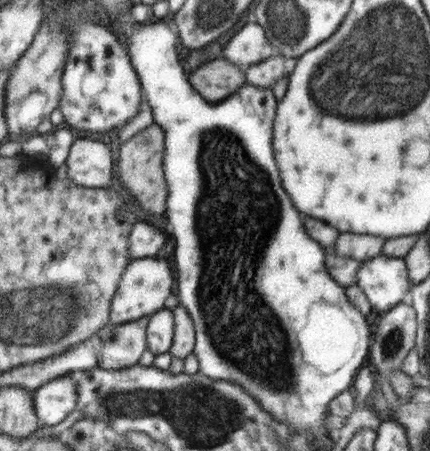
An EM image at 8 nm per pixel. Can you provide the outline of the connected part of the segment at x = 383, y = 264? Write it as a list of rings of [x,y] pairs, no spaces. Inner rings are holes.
[[[375,256],[361,262],[357,287],[361,289],[369,306],[378,313],[399,303],[409,289],[403,258]]]

